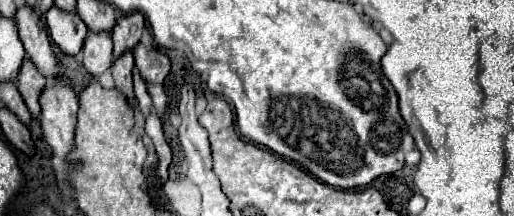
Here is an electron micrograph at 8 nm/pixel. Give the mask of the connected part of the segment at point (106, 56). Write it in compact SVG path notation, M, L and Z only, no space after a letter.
M88 33L82 47L82 63L90 75L102 75L114 61L110 33Z

